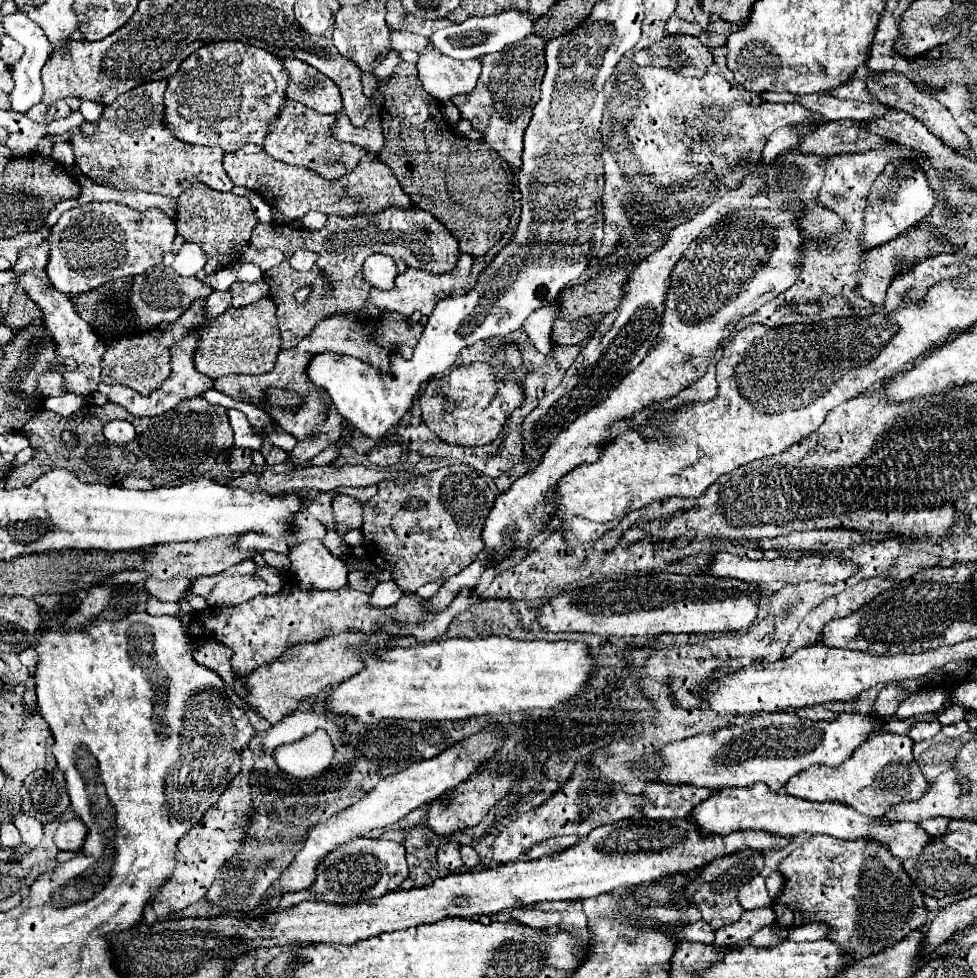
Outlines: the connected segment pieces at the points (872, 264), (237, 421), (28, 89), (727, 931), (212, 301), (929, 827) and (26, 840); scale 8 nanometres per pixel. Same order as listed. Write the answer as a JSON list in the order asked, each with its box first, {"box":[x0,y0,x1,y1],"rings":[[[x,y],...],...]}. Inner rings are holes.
[{"box":[857,228,953,304],"rings":[[[909,228],[907,232],[903,232],[899,238],[887,242],[885,246],[879,246],[879,248],[873,248],[869,250],[865,256],[863,256],[863,278],[861,278],[861,284],[857,286],[857,292],[865,298],[865,300],[871,300],[873,304],[883,304],[885,300],[885,290],[891,282],[891,278],[901,272],[901,270],[907,270],[911,268],[913,264],[929,258],[929,256],[935,256],[939,252],[951,252],[953,248],[945,242],[939,242],[935,238],[935,232],[933,230],[919,230],[919,228]]]},{"box":[227,410,261,450],"rings":[[[227,410],[227,416],[229,416],[229,422],[231,422],[231,428],[235,432],[235,446],[237,448],[253,448],[253,450],[259,450],[261,448],[261,436],[255,434],[251,430],[251,424],[247,420],[247,416],[239,410]]]},{"box":[3,12,53,112],"rings":[[[23,12],[5,16],[3,28],[5,28],[5,32],[7,32],[13,40],[21,42],[23,48],[25,48],[23,58],[21,58],[15,66],[11,66],[11,74],[13,74],[13,80],[15,80],[15,88],[13,88],[13,92],[9,94],[9,100],[11,100],[11,110],[13,110],[13,112],[27,112],[33,104],[39,104],[39,102],[41,102],[43,84],[41,84],[39,72],[41,72],[45,60],[49,58],[49,54],[53,52],[53,48],[49,48],[49,42],[45,40],[45,34],[37,28],[37,24],[33,24]]]},{"box":[715,906,775,944],"rings":[[[771,906],[743,912],[741,920],[715,930],[715,942],[717,944],[735,944],[737,940],[747,940],[757,930],[761,930],[765,926],[773,926],[773,922],[775,922],[775,910]]]},{"box":[205,292,231,318],"rings":[[[213,292],[209,298],[207,298],[207,312],[205,312],[205,318],[209,316],[221,316],[221,312],[225,312],[231,304],[231,292]]]},{"box":[919,818,949,836],"rings":[[[931,818],[931,820],[923,820],[919,822],[919,826],[929,832],[929,836],[937,836],[937,832],[945,832],[949,820],[947,818]]]},{"box":[9,810,41,848],"rings":[[[11,810],[11,814],[9,814],[9,818],[11,818],[13,824],[19,828],[21,838],[23,838],[23,844],[35,848],[35,846],[41,842],[41,824],[39,824],[37,820],[33,820],[31,816],[27,816],[27,818],[17,818],[17,820],[15,820],[15,818],[13,818],[13,810]]]}]

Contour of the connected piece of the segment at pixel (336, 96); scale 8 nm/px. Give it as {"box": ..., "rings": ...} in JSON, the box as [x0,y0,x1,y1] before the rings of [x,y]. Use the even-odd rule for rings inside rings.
{"box":[283,60,343,114],"rings":[[[283,60],[291,72],[287,98],[297,100],[319,114],[337,114],[343,106],[337,84],[301,60]]]}

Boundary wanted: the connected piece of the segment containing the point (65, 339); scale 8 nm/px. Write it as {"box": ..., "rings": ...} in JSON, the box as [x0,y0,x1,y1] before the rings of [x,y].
{"box":[15,240,105,396],"rings":[[[45,240],[41,246],[37,248],[27,248],[25,252],[21,252],[21,260],[17,260],[15,264],[15,272],[21,276],[19,278],[19,284],[29,292],[31,300],[37,302],[37,306],[43,310],[43,318],[45,318],[45,324],[49,326],[49,334],[57,340],[57,352],[59,352],[59,358],[71,358],[73,366],[69,366],[71,370],[67,370],[63,374],[65,378],[65,388],[73,394],[79,394],[79,396],[89,396],[91,392],[97,390],[101,378],[101,358],[105,354],[105,342],[89,328],[89,324],[75,312],[73,308],[73,302],[57,292],[51,284],[49,284],[49,278],[47,278],[47,272],[45,272],[45,266],[47,266],[47,260],[49,260],[49,242]]]}

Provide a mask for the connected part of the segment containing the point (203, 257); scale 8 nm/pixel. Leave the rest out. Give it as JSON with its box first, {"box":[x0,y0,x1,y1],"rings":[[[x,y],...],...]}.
{"box":[173,242,207,276],"rings":[[[185,242],[179,250],[179,254],[175,256],[173,270],[179,276],[197,276],[197,272],[203,270],[205,262],[207,262],[207,254],[201,250],[201,246]]]}

